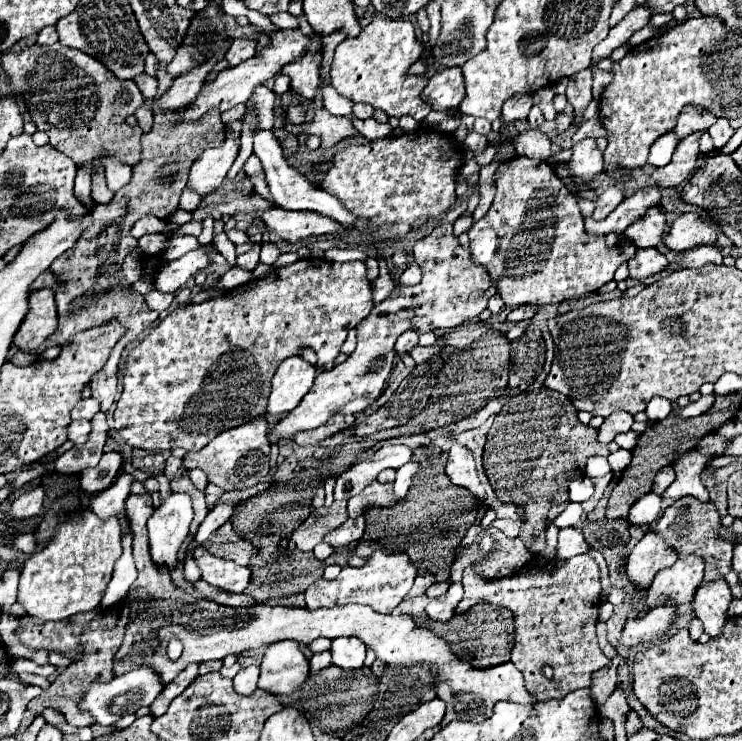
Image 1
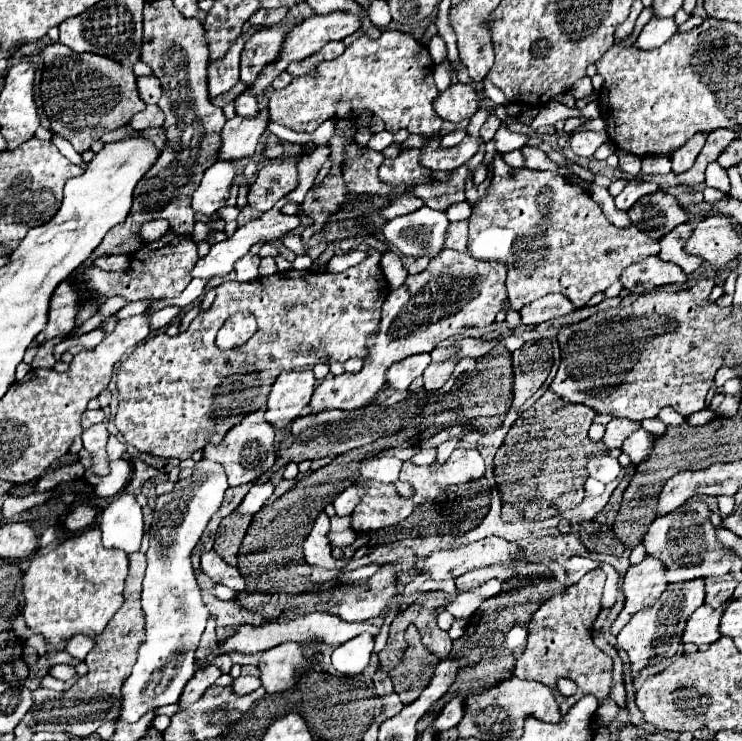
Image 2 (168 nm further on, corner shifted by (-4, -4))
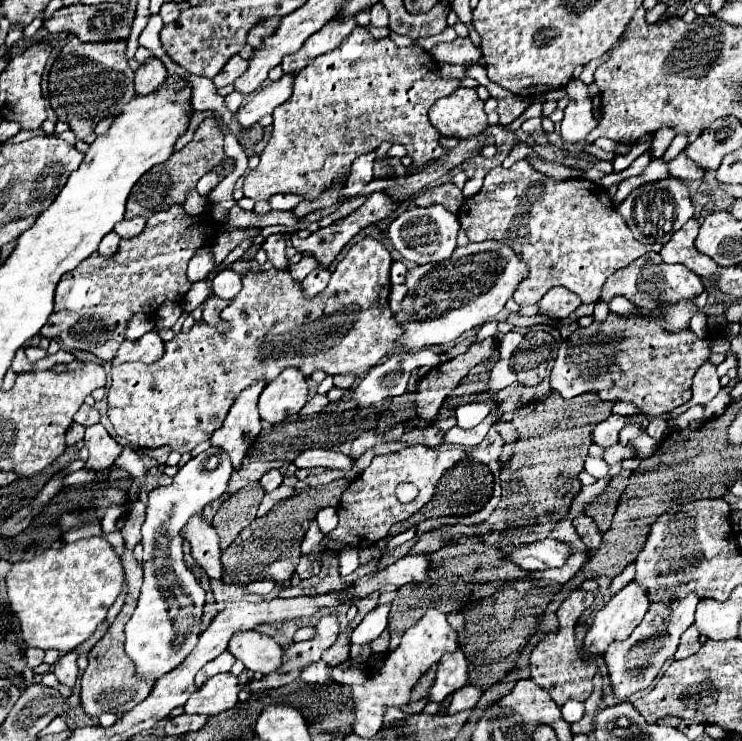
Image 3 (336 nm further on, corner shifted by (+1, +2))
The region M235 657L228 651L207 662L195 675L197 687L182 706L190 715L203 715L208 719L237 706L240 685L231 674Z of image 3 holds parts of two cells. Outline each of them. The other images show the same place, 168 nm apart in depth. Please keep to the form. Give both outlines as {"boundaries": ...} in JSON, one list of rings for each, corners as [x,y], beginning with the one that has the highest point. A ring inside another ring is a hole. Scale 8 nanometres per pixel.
{"boundaries":[[[[228,651],[222,652],[220,656],[207,662],[199,672],[195,675],[196,686],[203,685],[206,680],[216,676],[216,674],[227,673],[230,671],[231,666],[236,662],[235,657],[231,655]]],[[[231,672],[216,674],[194,690],[182,706],[190,715],[203,715],[208,719],[237,706],[240,685]]]]}

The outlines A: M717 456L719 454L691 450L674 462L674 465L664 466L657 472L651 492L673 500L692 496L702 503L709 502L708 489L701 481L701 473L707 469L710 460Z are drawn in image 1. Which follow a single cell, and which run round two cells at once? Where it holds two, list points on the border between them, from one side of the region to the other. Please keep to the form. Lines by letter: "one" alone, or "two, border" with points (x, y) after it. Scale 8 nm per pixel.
A: two, border (673, 465), (675, 478), (664, 491), (663, 496)

